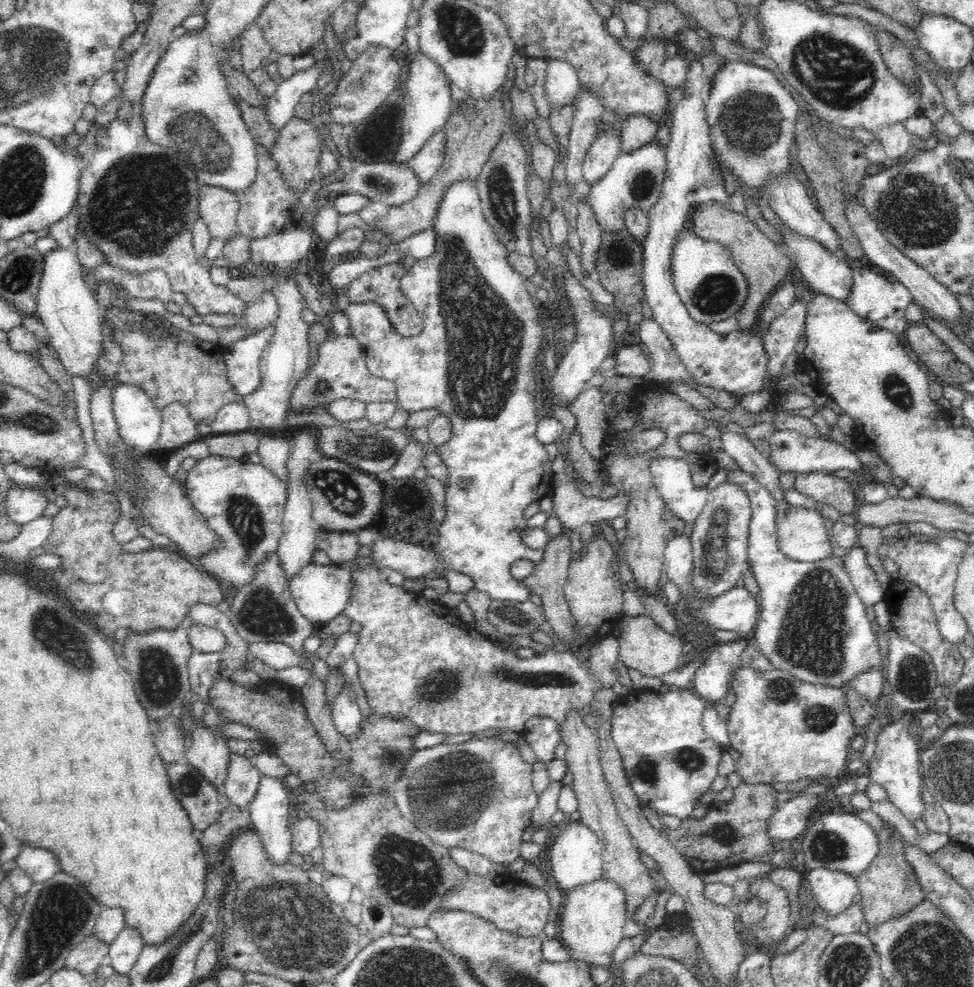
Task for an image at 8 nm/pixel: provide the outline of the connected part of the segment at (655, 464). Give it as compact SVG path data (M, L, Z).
M681 459L652 460L650 475L668 514L683 520L688 529L692 527L707 502L709 490L694 485L690 467Z

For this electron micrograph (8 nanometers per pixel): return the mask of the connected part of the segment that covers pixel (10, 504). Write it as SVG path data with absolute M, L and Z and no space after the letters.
M13 485L5 498L7 515L12 523L23 525L42 517L48 498L42 488L30 488Z

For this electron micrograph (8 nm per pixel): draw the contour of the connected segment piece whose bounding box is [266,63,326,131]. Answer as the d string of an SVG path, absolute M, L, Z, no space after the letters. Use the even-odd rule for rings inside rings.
M314 63L306 70L296 71L291 77L283 79L274 94L269 96L269 106L266 110L266 119L270 121L272 129L279 131L288 121L295 116L294 108L300 100L300 96L316 87L316 81L326 66Z

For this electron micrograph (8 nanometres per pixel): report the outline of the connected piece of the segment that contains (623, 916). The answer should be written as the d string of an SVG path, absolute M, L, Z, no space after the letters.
M604 877L567 892L562 902L564 911L560 912L556 924L557 938L569 950L571 959L614 971L613 952L624 939L624 926L630 918L624 902L624 889Z

